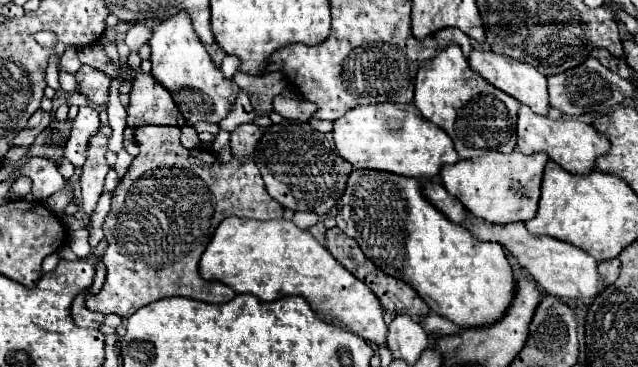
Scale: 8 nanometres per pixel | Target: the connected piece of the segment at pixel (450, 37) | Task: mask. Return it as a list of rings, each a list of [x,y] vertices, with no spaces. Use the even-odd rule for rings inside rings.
[[[457,28],[439,30],[439,32],[435,34],[435,40],[437,40],[437,44],[439,44],[439,50],[443,50],[443,48],[447,48],[447,46],[451,46],[451,44],[461,46],[465,58],[469,58],[469,54],[471,54],[471,50],[473,50],[471,38],[467,38],[467,36],[465,36],[461,30],[457,30]]]

